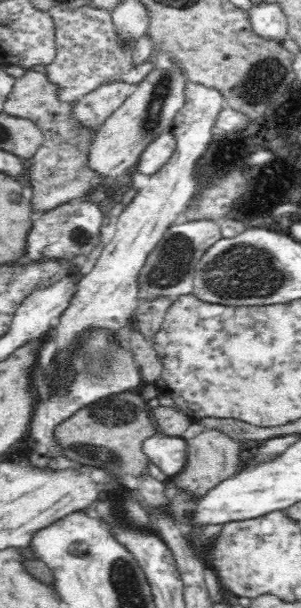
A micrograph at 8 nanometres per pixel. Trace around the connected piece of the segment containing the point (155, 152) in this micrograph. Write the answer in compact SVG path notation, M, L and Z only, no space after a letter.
M173 131L158 135L140 157L137 170L142 174L151 174L162 168L175 151L177 140Z

